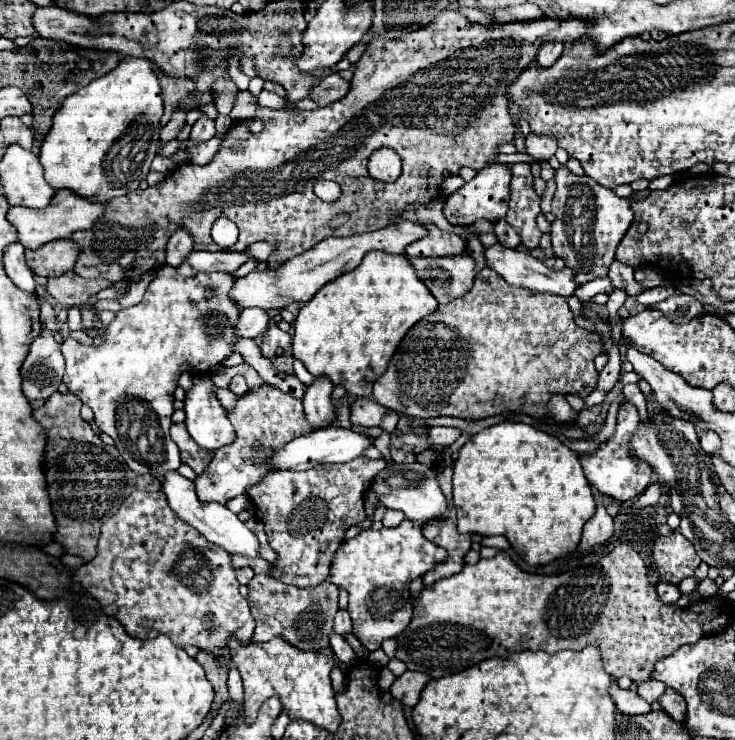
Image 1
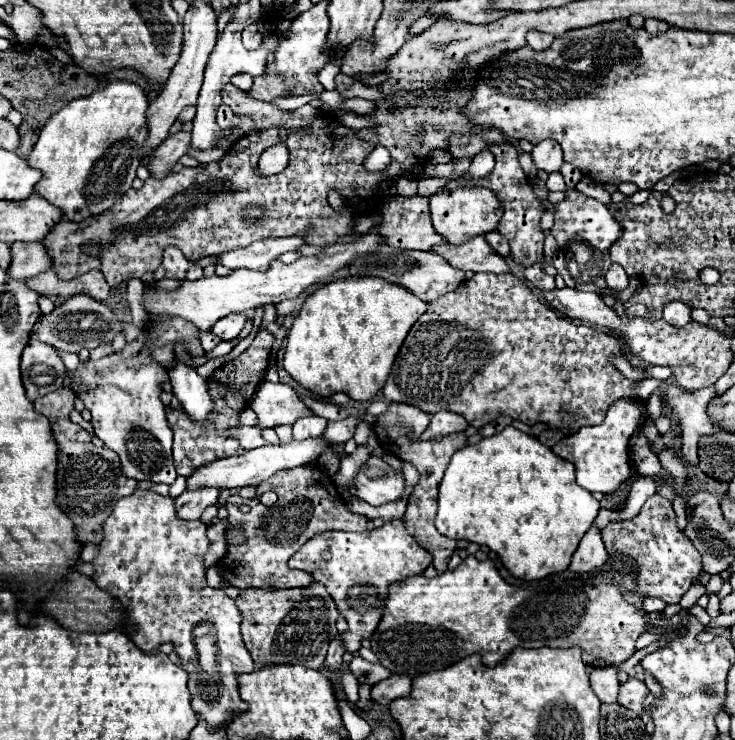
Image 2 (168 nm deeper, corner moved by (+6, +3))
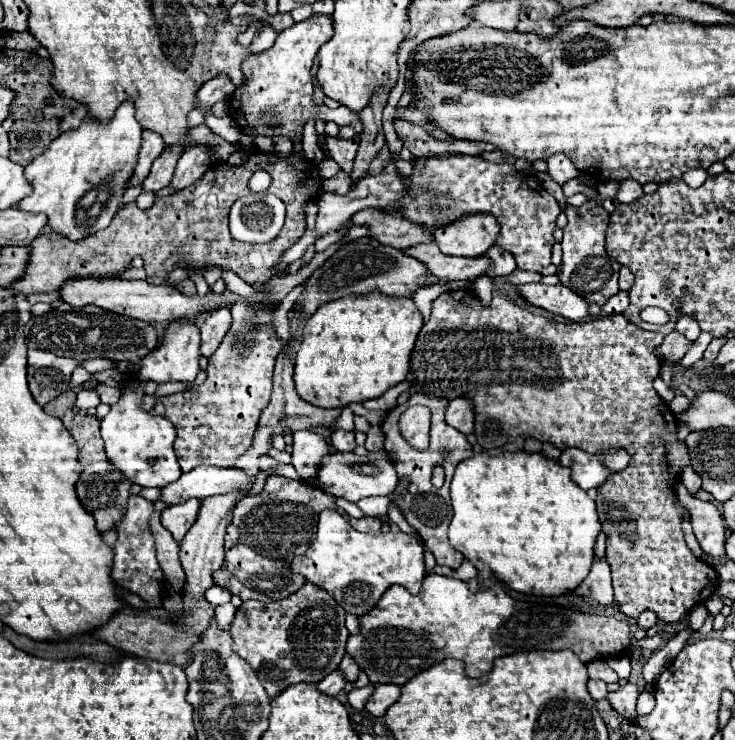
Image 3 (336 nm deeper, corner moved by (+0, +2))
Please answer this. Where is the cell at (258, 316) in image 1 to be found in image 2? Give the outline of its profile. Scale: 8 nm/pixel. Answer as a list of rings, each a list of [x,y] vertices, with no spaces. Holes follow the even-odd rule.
[[[228,314],[228,316],[220,318],[220,320],[212,326],[210,332],[216,334],[220,340],[232,340],[232,338],[236,338],[236,336],[242,332],[246,320],[248,320],[248,318],[246,318],[244,314]]]

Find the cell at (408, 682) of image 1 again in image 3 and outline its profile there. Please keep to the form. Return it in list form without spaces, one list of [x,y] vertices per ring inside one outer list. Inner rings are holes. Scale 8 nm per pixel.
[[[376,685],[376,691],[372,693],[372,697],[366,703],[366,711],[374,717],[380,717],[386,713],[386,709],[396,703],[400,697],[400,687],[398,685]]]

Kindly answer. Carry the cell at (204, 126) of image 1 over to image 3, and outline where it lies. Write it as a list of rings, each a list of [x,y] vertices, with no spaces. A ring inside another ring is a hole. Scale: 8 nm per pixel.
[[[174,145],[170,149],[166,149],[152,165],[150,169],[150,175],[144,179],[142,187],[148,189],[148,191],[160,191],[162,187],[170,185],[172,177],[174,177],[174,169],[176,169],[176,163],[178,163],[178,157],[182,155],[184,147],[182,145]]]

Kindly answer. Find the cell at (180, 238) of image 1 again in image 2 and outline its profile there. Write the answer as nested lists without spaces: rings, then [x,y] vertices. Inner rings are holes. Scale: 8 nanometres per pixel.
[[[166,248],[162,266],[166,268],[166,278],[174,280],[186,280],[186,272],[190,268],[190,262],[184,258],[184,254],[178,248]]]

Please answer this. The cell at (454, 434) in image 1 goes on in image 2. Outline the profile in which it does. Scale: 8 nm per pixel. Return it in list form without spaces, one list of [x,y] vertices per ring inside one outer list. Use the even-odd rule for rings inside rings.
[[[440,410],[432,416],[432,422],[428,430],[424,432],[424,438],[440,436],[440,434],[454,434],[466,428],[468,428],[468,422],[464,420],[464,416],[456,416],[456,412],[450,412],[450,410]]]

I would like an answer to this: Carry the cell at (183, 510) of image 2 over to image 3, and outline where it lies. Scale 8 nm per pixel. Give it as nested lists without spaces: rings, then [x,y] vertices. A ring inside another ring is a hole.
[[[188,499],[186,503],[170,505],[162,511],[162,525],[172,533],[172,537],[178,543],[194,525],[198,511],[200,511],[200,505],[202,505],[202,499]]]

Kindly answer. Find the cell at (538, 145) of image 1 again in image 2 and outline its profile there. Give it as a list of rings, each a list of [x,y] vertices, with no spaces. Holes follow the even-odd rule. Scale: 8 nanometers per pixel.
[[[544,140],[534,146],[532,150],[532,160],[538,170],[544,170],[548,174],[560,172],[564,160],[562,160],[562,148],[560,144],[554,146],[554,140]]]

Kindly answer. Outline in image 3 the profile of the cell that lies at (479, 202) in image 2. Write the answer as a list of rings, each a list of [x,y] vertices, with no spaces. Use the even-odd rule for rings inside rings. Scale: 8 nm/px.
[[[470,213],[470,217],[460,217],[458,221],[452,221],[450,225],[438,227],[434,231],[434,241],[438,243],[440,251],[446,255],[458,255],[458,257],[480,257],[488,251],[490,245],[498,239],[498,221],[490,217],[490,213]]]

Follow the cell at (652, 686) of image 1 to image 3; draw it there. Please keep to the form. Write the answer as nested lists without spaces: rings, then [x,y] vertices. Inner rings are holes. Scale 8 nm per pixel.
[[[626,683],[622,685],[616,693],[610,693],[608,695],[608,701],[612,703],[612,707],[626,719],[634,721],[638,717],[636,713],[636,699],[638,699],[640,691],[638,691],[638,685],[636,683]]]

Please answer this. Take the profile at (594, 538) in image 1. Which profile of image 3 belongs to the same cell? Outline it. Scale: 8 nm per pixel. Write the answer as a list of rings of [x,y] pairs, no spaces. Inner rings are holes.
[[[594,557],[592,569],[588,577],[576,587],[578,595],[592,597],[594,601],[602,605],[614,603],[614,593],[612,593],[612,579],[610,579],[610,565],[606,557]]]

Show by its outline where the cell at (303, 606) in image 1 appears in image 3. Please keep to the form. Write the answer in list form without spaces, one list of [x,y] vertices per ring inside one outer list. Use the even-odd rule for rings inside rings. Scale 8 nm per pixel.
[[[306,583],[304,587],[300,587],[296,593],[292,593],[282,601],[274,603],[262,603],[254,599],[244,601],[234,615],[230,635],[234,639],[234,651],[242,659],[246,659],[252,665],[252,669],[256,669],[256,675],[270,697],[276,697],[280,691],[300,681],[310,683],[322,681],[322,677],[338,669],[348,641],[348,631],[344,625],[344,609],[322,587],[312,583]]]

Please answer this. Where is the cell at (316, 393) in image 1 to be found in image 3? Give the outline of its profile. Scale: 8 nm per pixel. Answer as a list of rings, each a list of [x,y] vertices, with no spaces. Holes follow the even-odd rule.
[[[302,429],[292,435],[294,445],[292,445],[292,465],[298,471],[298,475],[304,481],[310,481],[318,477],[320,461],[322,457],[328,455],[328,443],[322,435]]]

